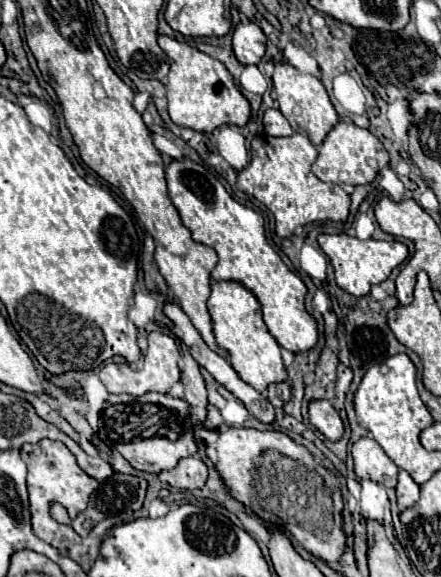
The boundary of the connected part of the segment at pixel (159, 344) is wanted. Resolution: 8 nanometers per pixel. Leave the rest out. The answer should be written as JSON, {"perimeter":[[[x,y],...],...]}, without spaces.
{"perimeter":[[[149,333],[149,351],[143,361],[137,367],[119,367],[115,363],[109,363],[99,369],[99,379],[105,383],[109,393],[129,393],[129,395],[145,395],[145,393],[167,393],[179,379],[181,379],[181,369],[179,369],[179,347],[173,341],[173,337],[165,333]]]}

